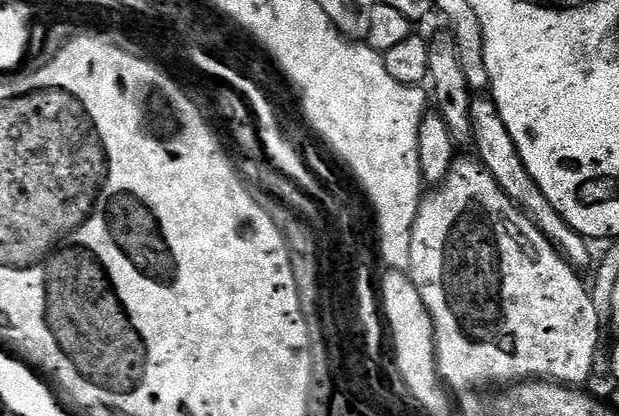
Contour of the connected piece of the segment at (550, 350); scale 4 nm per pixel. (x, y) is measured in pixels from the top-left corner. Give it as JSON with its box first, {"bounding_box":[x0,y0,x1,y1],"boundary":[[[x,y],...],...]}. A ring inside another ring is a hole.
{"bounding_box":[407,157,602,393],"boundary":[[[456,157],[452,167],[446,173],[445,179],[433,186],[420,200],[420,208],[412,226],[412,240],[410,241],[410,261],[407,270],[410,272],[412,284],[418,289],[422,301],[432,318],[434,333],[436,334],[436,371],[439,373],[443,386],[453,392],[468,393],[473,389],[480,389],[483,383],[504,383],[515,385],[521,381],[551,381],[561,385],[584,385],[591,375],[598,358],[596,350],[600,347],[600,326],[602,320],[598,309],[594,309],[592,293],[587,282],[580,280],[581,272],[573,267],[560,250],[548,240],[538,229],[538,225],[530,216],[516,206],[516,202],[494,181],[494,177],[479,158],[462,159]]]}

